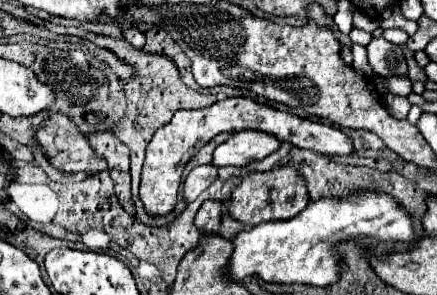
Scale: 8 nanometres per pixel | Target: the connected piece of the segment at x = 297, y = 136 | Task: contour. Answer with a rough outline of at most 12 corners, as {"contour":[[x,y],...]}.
{"contour":[[249,97],[179,111],[147,145],[139,197],[173,211],[187,161],[215,135],[257,129],[323,155],[351,155],[331,125]]}

